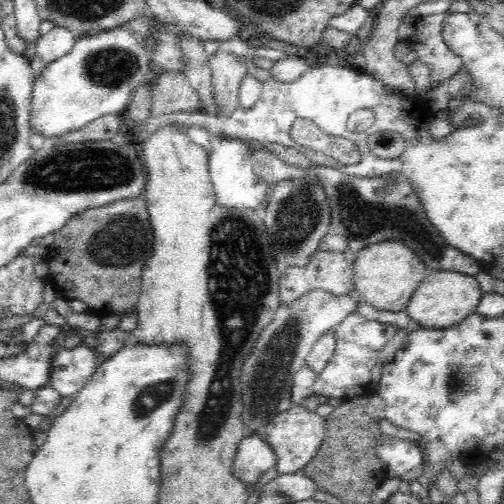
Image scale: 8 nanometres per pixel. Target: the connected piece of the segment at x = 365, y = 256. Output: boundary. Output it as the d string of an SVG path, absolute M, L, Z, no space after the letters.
M382 240L360 249L352 256L354 290L363 302L378 310L404 311L415 288L427 275L415 252L402 240Z

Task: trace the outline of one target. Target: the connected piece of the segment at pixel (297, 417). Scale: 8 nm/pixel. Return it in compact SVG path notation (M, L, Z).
M294 405L286 412L276 415L262 428L264 441L272 447L276 453L276 470L278 474L292 474L302 471L303 468L314 458L320 448L321 441L326 434L325 420L315 412L309 411L300 406Z

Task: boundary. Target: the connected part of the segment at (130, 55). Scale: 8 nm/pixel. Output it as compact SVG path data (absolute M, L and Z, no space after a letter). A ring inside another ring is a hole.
M138 16L118 28L82 36L68 55L48 64L42 74L35 78L30 104L31 132L43 133L46 139L52 139L84 129L90 122L107 115L123 116L136 88L155 74L150 59L151 48L148 46L158 25L160 23L155 17Z

